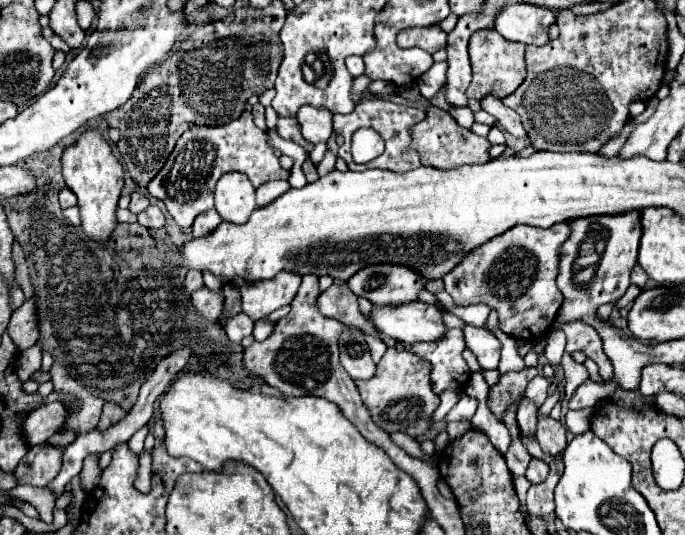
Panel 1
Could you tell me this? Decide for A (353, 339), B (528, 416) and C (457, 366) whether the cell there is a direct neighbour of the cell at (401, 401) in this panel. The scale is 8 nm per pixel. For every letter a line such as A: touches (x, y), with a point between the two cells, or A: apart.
A: touches (369, 377)
B: apart
C: touches (430, 370)

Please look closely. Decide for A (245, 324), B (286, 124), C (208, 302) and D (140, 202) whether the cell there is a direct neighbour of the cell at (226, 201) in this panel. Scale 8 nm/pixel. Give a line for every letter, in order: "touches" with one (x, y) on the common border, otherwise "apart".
A: apart
B: apart
C: apart
D: apart

